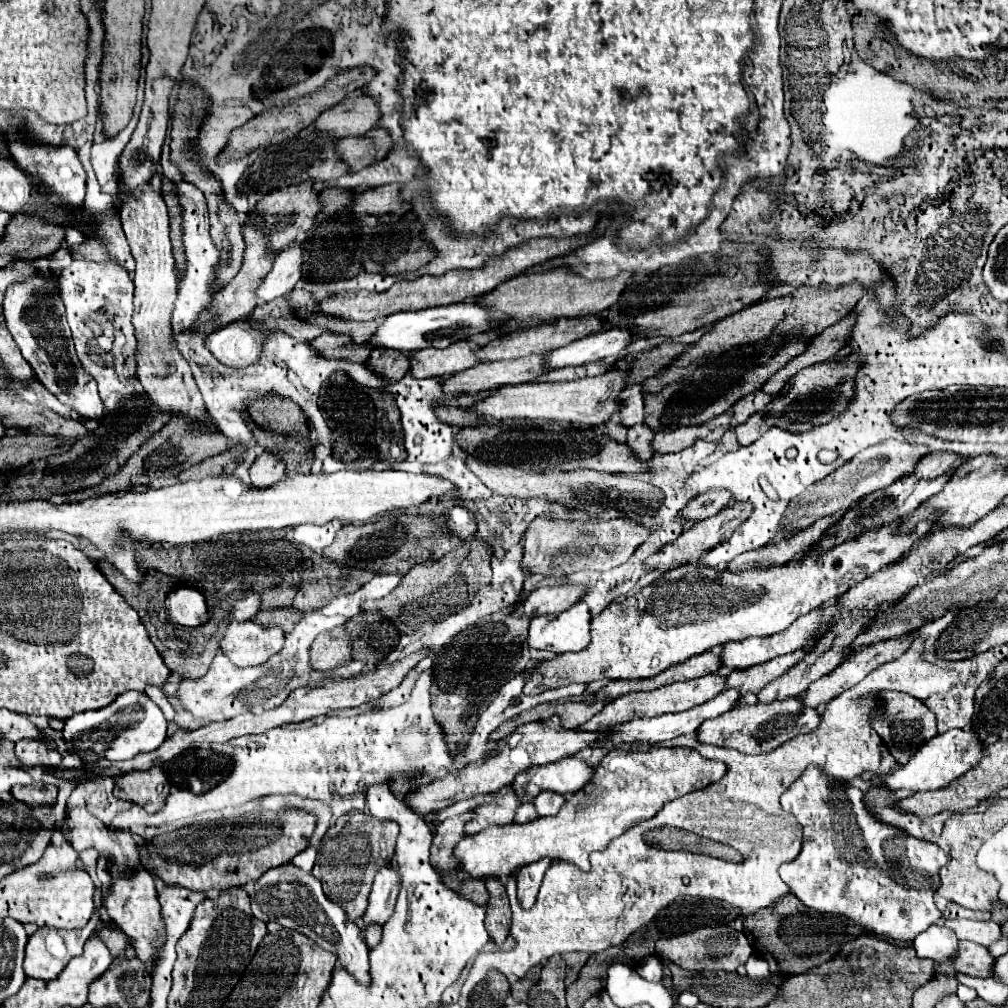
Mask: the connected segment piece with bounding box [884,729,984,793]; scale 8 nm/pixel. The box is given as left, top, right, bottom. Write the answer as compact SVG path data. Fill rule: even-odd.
M950 729L934 739L930 739L928 743L922 745L922 749L910 759L908 765L900 767L898 771L894 771L884 785L894 789L894 791L934 791L940 787L950 785L954 779L958 779L960 775L964 775L966 771L974 769L980 759L982 759L982 751L984 745L978 737L976 731L966 731L966 729Z

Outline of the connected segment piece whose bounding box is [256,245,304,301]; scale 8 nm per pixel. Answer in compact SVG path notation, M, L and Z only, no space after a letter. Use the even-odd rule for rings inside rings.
M290 245L288 249L280 251L276 255L272 271L262 279L256 291L258 301L272 301L276 297L290 293L302 277L302 265L304 265L302 245Z

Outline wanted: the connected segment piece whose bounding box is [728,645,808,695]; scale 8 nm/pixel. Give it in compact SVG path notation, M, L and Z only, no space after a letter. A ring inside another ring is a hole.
M808 645L800 651L794 651L790 655L782 655L776 657L768 663L750 667L746 671L734 671L728 677L728 687L740 687L740 693L746 695L750 691L760 691L764 685L768 685L770 681L778 679L780 675L784 675L794 663L798 663L798 659L802 659L802 655L808 651Z

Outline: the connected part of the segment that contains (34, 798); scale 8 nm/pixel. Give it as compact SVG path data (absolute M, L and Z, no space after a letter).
M30 783L30 785L18 785L18 787L12 787L10 789L12 795L18 799L18 801L24 801L26 805L52 805L56 801L56 793L58 789L50 783Z

